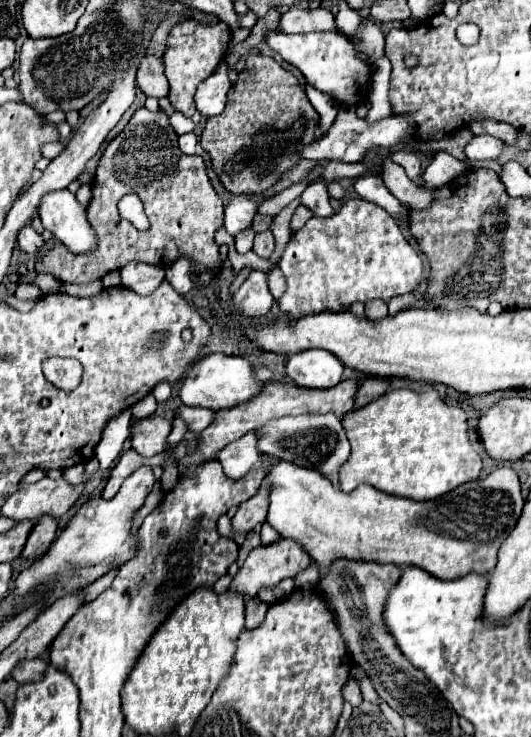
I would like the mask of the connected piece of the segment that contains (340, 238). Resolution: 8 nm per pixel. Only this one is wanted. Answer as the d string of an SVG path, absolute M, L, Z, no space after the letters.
M345 199L341 203L341 209L335 211L335 215L329 219L309 219L309 223L305 223L305 227L297 231L295 237L287 243L283 259L279 261L279 269L287 279L287 291L279 299L279 307L291 319L315 315L321 311L347 311L349 305L357 301L389 301L391 297L411 293L425 279L421 257L405 241L393 217L385 209L363 199Z

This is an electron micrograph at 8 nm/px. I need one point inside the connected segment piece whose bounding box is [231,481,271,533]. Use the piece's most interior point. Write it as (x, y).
(254, 510)

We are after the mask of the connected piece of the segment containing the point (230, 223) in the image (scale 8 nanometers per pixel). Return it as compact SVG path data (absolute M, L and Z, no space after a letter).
M237 195L225 207L225 229L229 235L237 235L243 229L249 229L253 217L257 215L259 203L251 195Z

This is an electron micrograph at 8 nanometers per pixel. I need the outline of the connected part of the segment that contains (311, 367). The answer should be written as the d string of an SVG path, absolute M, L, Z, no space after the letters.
M307 349L289 355L287 375L295 385L305 389L329 389L341 381L343 363L329 351Z

